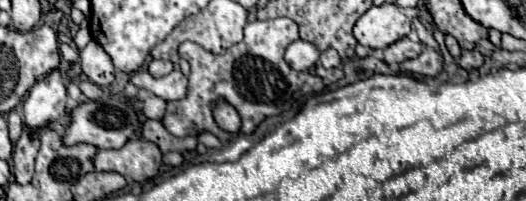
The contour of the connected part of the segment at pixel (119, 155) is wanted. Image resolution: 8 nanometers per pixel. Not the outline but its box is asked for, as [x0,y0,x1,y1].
[93,139,161,183]

